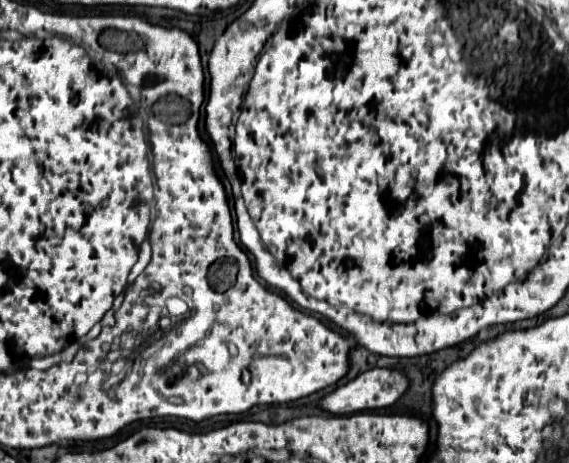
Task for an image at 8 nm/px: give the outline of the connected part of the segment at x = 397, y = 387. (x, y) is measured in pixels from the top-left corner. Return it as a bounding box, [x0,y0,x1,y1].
[321,368,409,414]

